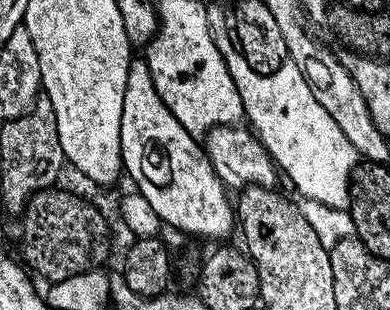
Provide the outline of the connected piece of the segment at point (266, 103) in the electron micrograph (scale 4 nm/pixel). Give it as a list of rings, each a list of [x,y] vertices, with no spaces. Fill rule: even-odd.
[[[235,50],[227,56],[229,78],[233,78],[233,86],[241,94],[243,115],[246,123],[267,148],[268,154],[277,165],[278,171],[291,179],[291,184],[300,192],[300,197],[316,200],[325,206],[346,209],[351,203],[351,171],[360,163],[361,157],[355,147],[341,134],[341,126],[329,118],[329,114],[321,107],[321,102],[313,98],[313,90],[309,90],[309,82],[301,74],[301,70],[293,63],[282,64],[278,72],[273,74],[257,74],[249,62]]]

